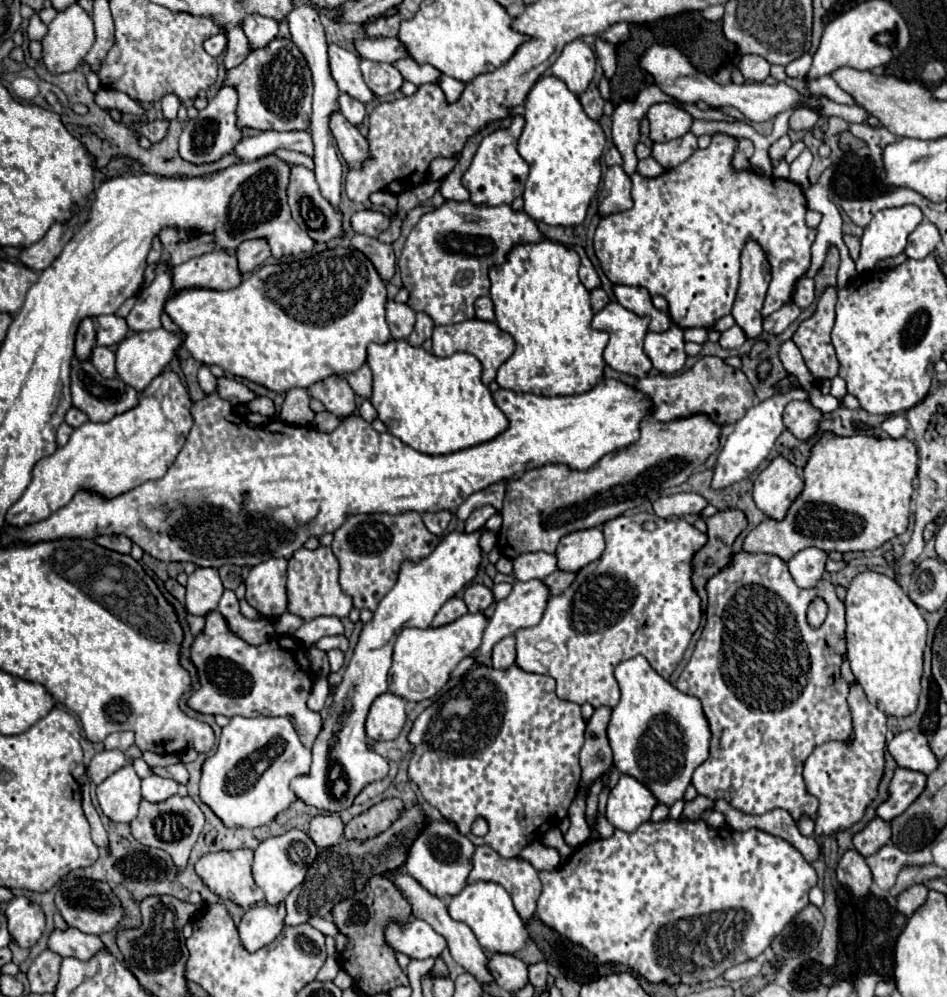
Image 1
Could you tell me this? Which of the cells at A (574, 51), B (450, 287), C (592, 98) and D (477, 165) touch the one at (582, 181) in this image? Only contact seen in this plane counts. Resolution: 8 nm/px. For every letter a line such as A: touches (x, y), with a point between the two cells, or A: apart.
A: touches (564, 83)
B: touches (529, 215)
C: touches (585, 111)
D: touches (522, 156)

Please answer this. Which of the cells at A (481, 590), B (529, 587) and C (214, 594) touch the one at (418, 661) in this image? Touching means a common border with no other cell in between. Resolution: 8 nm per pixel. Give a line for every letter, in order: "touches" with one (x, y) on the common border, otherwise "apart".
A: touches (476, 612)
B: touches (482, 637)
C: apart

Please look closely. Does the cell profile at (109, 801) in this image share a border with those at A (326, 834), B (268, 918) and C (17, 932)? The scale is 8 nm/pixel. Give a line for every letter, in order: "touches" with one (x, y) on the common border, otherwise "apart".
A: apart
B: apart
C: apart

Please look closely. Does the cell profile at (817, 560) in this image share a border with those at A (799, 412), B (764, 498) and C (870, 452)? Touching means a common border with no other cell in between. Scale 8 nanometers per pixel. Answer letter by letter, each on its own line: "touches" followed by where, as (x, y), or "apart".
A: apart
B: apart
C: touches (806, 548)

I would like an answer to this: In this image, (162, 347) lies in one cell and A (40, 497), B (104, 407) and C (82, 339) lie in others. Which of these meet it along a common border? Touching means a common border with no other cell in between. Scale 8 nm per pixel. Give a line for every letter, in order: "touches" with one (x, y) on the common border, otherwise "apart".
A: touches (151, 381)
B: touches (128, 384)
C: apart

